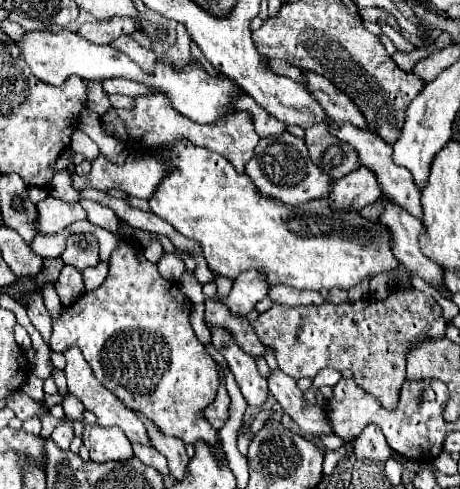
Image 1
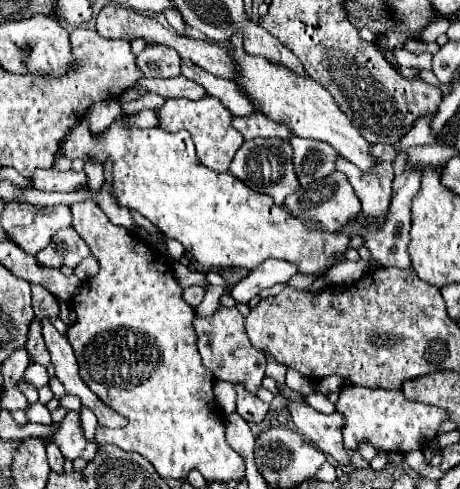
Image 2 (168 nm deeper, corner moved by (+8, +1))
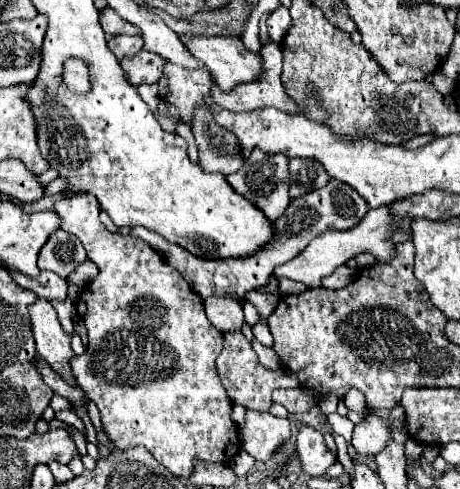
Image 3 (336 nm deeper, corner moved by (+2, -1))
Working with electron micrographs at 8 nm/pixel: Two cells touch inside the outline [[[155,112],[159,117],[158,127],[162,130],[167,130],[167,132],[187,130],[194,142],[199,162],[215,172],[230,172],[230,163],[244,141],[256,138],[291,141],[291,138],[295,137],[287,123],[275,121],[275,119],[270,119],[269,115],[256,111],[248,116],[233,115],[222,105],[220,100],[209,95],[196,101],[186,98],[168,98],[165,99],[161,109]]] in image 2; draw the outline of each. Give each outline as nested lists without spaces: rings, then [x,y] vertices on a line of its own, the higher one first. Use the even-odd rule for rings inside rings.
[[[209,95],[196,101],[186,98],[168,98],[165,99],[161,109],[155,112],[159,117],[158,127],[162,130],[179,132],[179,130],[184,129],[190,133],[200,163],[215,172],[230,172],[230,163],[245,139],[241,137],[238,130],[233,129],[231,124],[233,114],[222,105],[220,100]]]
[[[253,111],[248,116],[232,115],[233,129],[241,133],[245,141],[256,138],[273,138],[279,141],[291,141],[295,137],[287,123],[270,119],[269,115]]]

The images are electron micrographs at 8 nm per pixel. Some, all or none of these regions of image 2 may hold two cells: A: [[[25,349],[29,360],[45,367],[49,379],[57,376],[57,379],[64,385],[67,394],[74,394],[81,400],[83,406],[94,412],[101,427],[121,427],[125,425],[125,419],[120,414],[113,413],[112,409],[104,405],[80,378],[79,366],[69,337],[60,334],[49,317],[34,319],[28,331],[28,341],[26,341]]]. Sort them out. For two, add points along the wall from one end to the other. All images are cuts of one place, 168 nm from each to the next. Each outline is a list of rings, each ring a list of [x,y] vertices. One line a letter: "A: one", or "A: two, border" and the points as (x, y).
A: two, border (40, 319), (40, 335), (43, 338), (55, 375)

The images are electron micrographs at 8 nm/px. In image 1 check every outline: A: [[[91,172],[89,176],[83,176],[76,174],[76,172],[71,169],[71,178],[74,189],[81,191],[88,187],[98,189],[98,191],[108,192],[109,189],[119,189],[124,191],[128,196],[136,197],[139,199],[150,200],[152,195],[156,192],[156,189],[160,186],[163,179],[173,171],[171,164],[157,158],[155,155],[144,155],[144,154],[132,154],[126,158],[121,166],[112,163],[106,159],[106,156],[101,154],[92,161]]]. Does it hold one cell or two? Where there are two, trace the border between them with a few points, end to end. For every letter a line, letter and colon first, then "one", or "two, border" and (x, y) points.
A: one

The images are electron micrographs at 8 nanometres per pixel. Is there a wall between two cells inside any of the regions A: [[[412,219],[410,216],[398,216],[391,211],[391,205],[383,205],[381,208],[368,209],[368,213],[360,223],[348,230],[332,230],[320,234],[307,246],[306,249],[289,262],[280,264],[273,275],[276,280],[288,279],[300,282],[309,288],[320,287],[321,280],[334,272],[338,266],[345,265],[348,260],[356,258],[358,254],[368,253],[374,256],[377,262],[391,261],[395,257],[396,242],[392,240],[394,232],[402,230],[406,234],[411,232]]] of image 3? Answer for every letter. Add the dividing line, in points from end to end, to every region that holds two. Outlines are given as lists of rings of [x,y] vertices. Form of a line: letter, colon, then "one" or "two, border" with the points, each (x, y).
A: one

